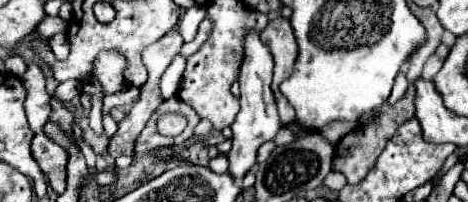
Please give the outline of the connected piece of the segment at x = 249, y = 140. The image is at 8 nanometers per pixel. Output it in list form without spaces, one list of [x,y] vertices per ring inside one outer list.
[[[252,31],[246,35],[244,41],[244,63],[240,67],[240,113],[236,121],[232,123],[234,139],[232,139],[232,149],[228,151],[228,173],[232,179],[242,181],[242,177],[250,171],[250,167],[256,163],[256,151],[264,141],[272,141],[278,129],[282,127],[278,119],[278,109],[276,109],[276,99],[272,95],[270,83],[272,83],[272,55],[268,47],[260,41],[260,33]]]

